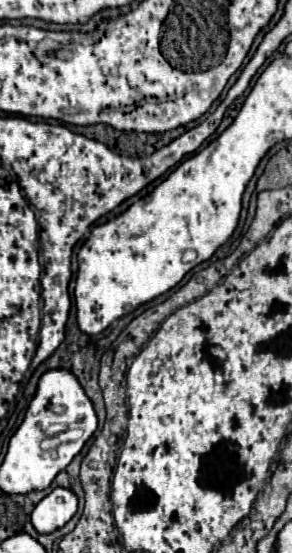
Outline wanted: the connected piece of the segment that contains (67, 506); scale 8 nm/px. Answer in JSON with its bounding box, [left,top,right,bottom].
[32,487,78,533]

